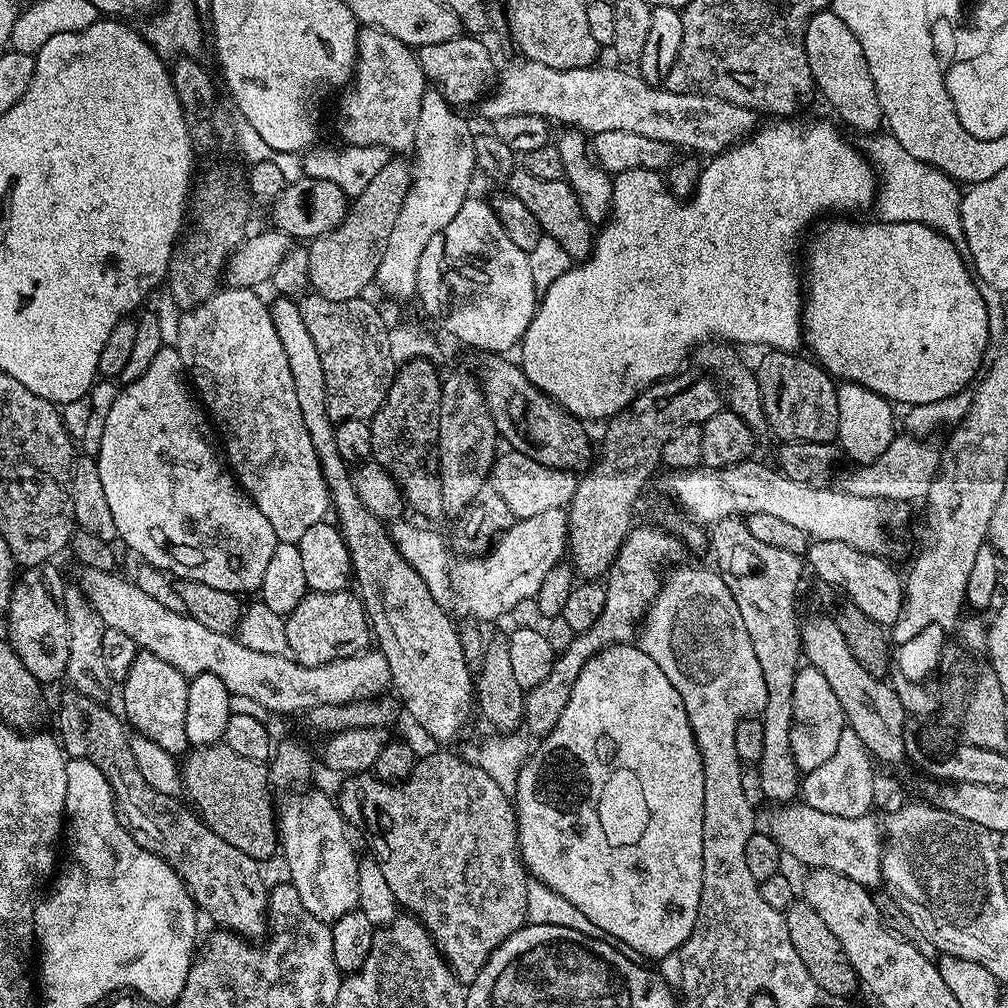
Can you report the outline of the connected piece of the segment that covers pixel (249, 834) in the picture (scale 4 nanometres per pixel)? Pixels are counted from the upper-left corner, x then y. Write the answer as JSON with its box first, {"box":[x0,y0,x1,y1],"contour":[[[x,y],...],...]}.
{"box":[182,742,278,862],"contour":[[[222,742],[204,748],[193,747],[186,759],[182,764],[182,788],[186,796],[188,792],[208,828],[255,860],[267,862],[272,855],[277,855],[278,812],[272,809],[269,769],[261,761],[234,754]]]}

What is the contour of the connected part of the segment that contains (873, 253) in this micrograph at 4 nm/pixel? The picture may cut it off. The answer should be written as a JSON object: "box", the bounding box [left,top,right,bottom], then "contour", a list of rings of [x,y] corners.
{"box":[802,218,990,406],"contour":[[[852,218],[833,220],[836,221],[826,225],[813,238],[812,261],[806,264],[806,307],[803,309],[802,316],[806,321],[806,344],[812,347],[811,355],[816,363],[837,381],[866,386],[897,405],[898,403],[904,404],[903,406],[929,404],[965,391],[977,379],[985,363],[984,351],[987,350],[988,344],[990,345],[988,307],[980,293],[980,284],[974,279],[965,257],[958,254],[958,250],[941,232],[930,226],[922,226],[918,222],[898,222],[897,224],[875,222],[876,224],[860,225],[855,224],[852,221],[855,219]]]}

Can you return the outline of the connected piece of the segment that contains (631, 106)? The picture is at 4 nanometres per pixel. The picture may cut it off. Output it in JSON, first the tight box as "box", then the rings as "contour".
{"box":[478,60,758,154],"contour":[[[533,60],[517,61],[499,71],[493,90],[479,103],[478,109],[488,122],[513,114],[530,114],[549,122],[557,120],[564,124],[560,126],[585,134],[606,130],[642,134],[642,138],[654,138],[677,149],[693,148],[696,154],[724,152],[757,127],[758,116],[751,108],[713,96],[674,94],[667,87],[648,84],[635,71],[623,67],[551,68]]]}

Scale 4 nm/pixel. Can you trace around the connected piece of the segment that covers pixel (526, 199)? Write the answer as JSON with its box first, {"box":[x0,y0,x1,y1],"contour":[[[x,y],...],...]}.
{"box":[506,166,594,262],"contour":[[[522,166],[506,179],[507,191],[511,192],[518,202],[522,202],[529,208],[530,214],[538,218],[538,226],[544,231],[545,236],[554,238],[558,242],[572,262],[583,262],[592,255],[592,245],[594,243],[594,226],[586,218],[574,190],[568,185],[568,181],[547,180],[546,178],[534,178]]]}

